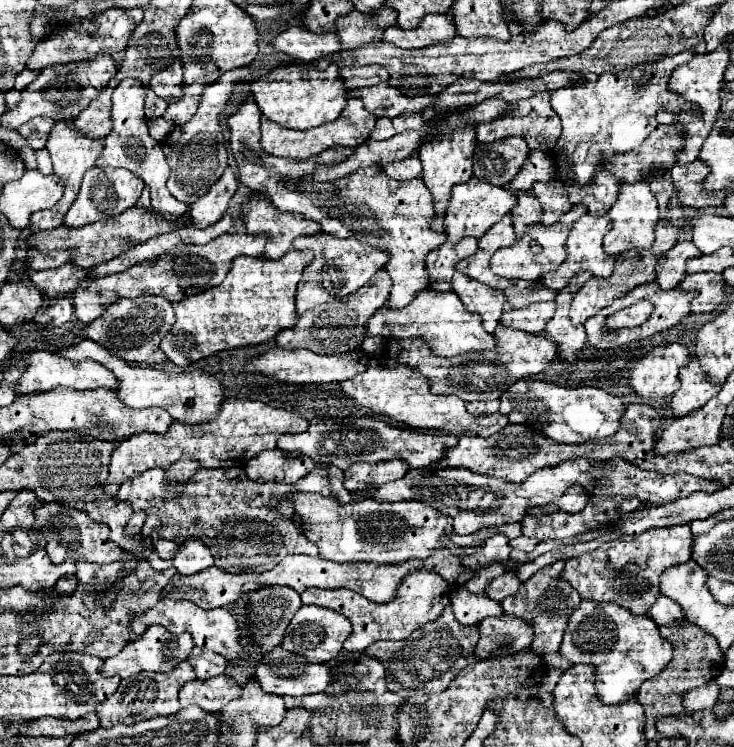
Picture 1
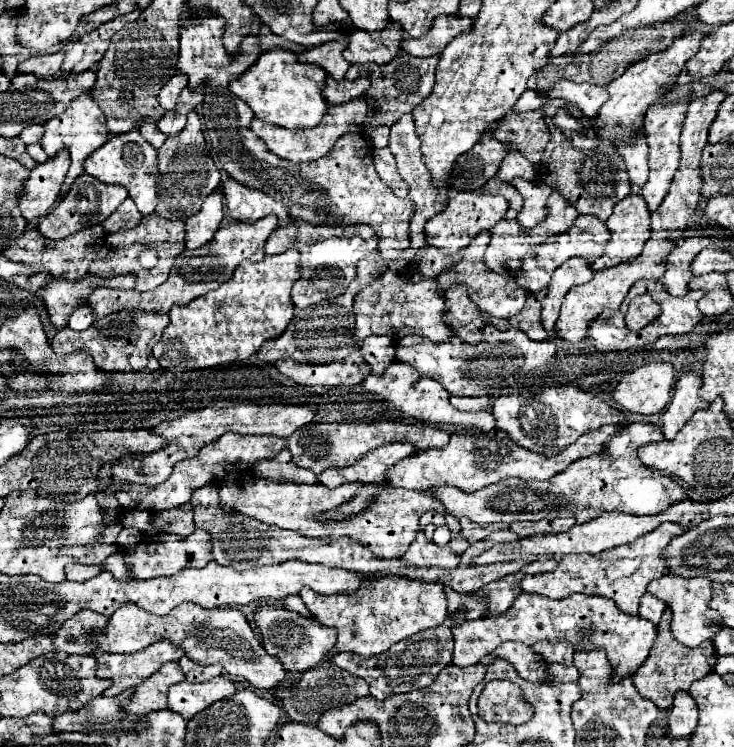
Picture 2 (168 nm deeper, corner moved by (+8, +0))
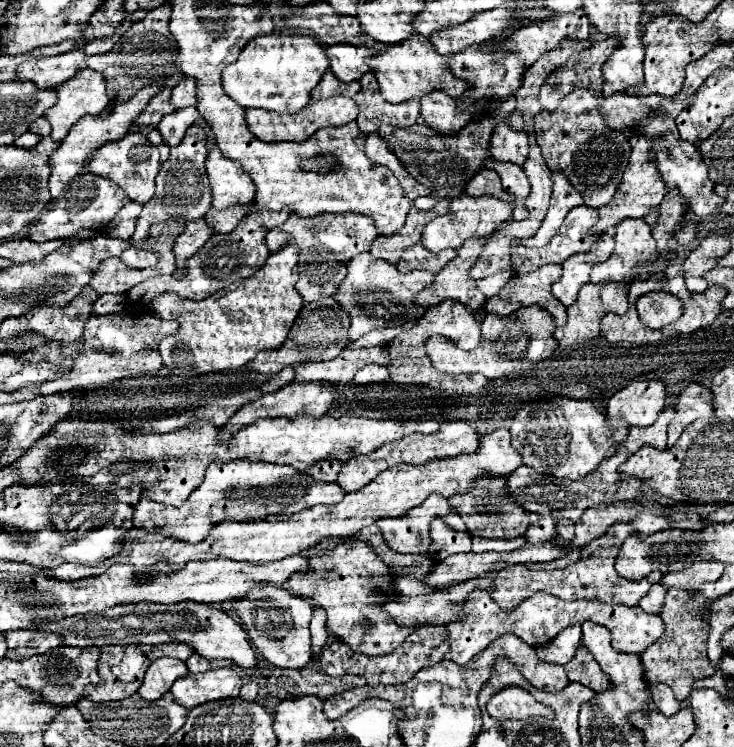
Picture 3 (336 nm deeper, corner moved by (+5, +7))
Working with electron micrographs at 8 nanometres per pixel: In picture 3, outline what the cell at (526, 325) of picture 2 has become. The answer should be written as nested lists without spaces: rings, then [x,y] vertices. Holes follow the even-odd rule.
[[[546,264],[538,268],[536,272],[526,272],[526,274],[514,274],[508,284],[514,284],[514,294],[518,290],[526,290],[528,298],[524,298],[526,304],[538,304],[542,306],[548,314],[552,314],[554,324],[562,326],[566,318],[566,306],[552,294],[552,284],[560,280],[562,266],[558,264]]]

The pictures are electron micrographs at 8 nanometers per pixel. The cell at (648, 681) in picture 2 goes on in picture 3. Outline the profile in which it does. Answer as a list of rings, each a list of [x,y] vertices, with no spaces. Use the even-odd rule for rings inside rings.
[[[668,588],[664,608],[660,608],[658,616],[664,620],[664,636],[660,636],[648,650],[642,652],[642,664],[646,670],[646,678],[650,684],[668,684],[672,686],[678,700],[686,700],[694,680],[712,676],[716,668],[710,668],[708,656],[706,656],[706,642],[710,626],[706,620],[698,618],[698,610],[708,606],[708,598],[704,598],[700,592],[680,590],[680,588]]]

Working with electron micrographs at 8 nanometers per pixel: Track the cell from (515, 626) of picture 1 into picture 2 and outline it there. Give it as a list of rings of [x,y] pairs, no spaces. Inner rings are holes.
[[[521,593],[513,601],[513,605],[499,617],[471,619],[459,627],[453,627],[451,631],[455,639],[453,663],[459,667],[469,667],[479,663],[485,655],[493,653],[493,649],[497,649],[505,641],[521,641],[528,646],[532,646],[537,641],[551,641],[551,643],[569,641],[569,645],[575,651],[605,649],[611,669],[619,679],[633,675],[645,663],[657,635],[657,627],[651,621],[621,613],[615,601],[605,597],[569,595],[565,599],[549,599],[529,593]]]

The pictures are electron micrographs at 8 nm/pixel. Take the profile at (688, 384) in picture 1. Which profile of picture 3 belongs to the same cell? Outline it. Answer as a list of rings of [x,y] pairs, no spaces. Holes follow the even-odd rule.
[[[692,382],[678,398],[676,416],[668,426],[668,448],[676,444],[686,426],[704,416],[712,416],[712,392],[706,390],[702,384]]]

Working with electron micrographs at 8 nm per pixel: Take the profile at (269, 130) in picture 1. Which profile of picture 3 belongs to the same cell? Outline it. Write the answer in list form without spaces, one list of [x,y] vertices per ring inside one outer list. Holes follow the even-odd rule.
[[[337,96],[334,98],[311,100],[307,106],[296,114],[276,114],[270,110],[246,110],[246,124],[250,132],[264,140],[264,142],[304,142],[317,130],[328,126],[343,126],[355,121],[358,115],[358,106],[353,99]]]

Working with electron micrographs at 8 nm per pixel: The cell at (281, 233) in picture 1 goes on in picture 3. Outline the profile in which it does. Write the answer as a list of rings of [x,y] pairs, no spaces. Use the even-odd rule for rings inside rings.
[[[208,150],[206,174],[212,188],[212,206],[222,210],[238,204],[253,204],[256,189],[248,174],[244,174],[238,162],[232,162],[220,154],[220,150]]]

